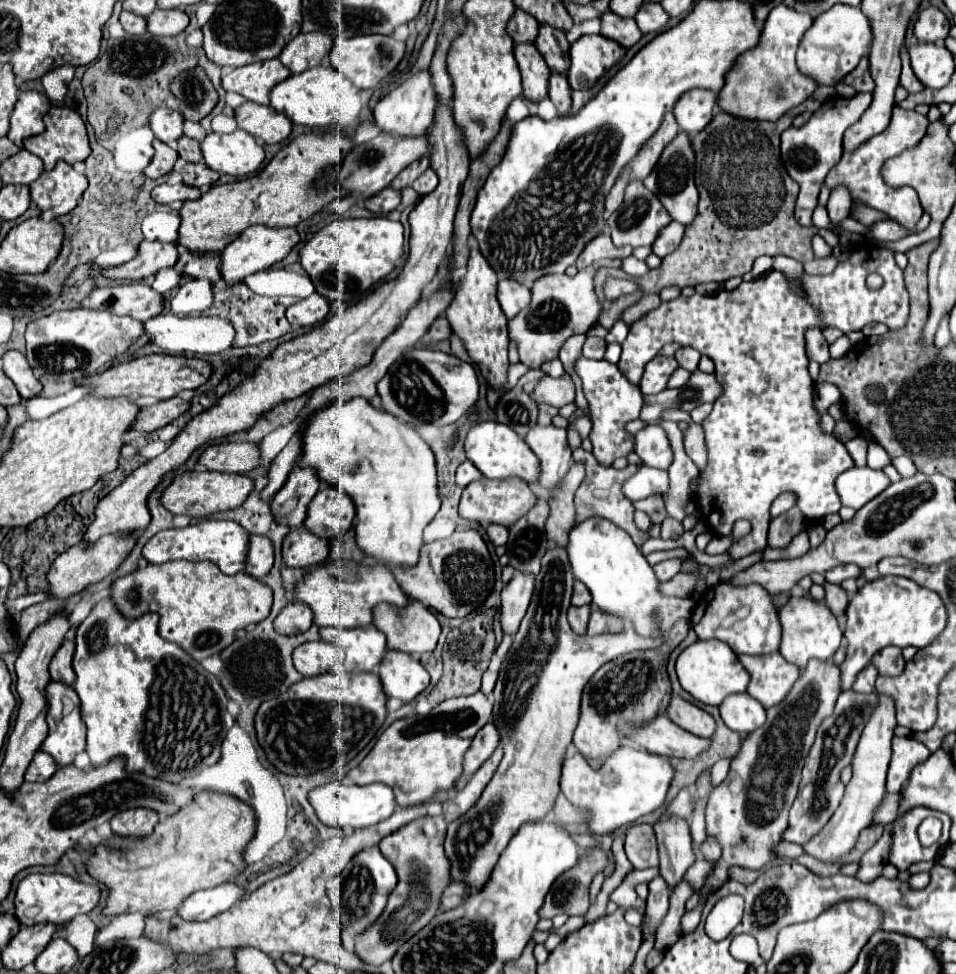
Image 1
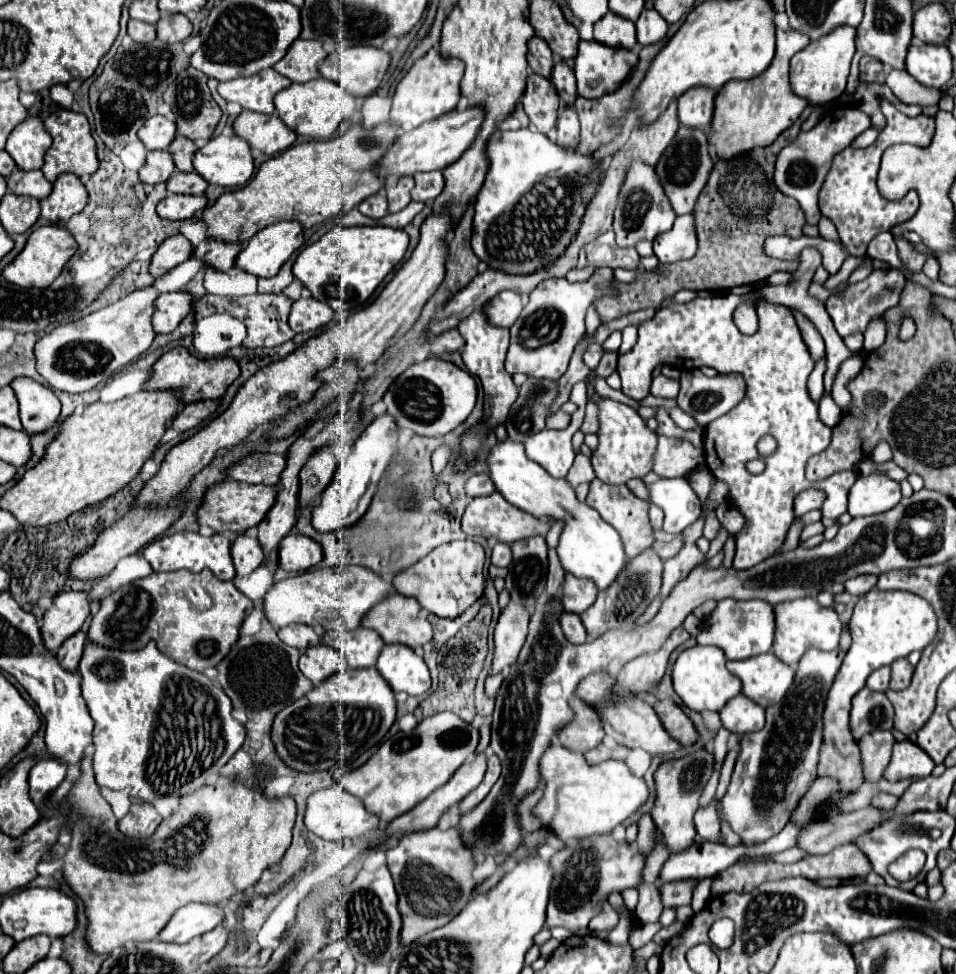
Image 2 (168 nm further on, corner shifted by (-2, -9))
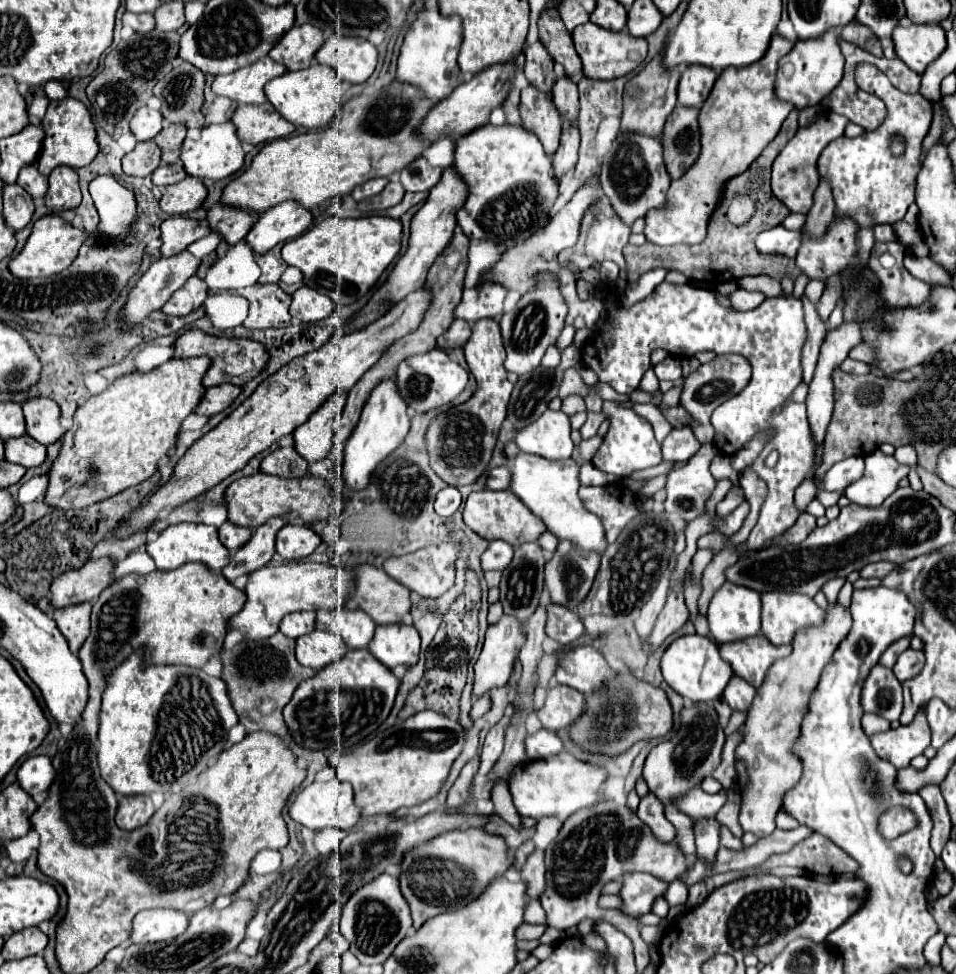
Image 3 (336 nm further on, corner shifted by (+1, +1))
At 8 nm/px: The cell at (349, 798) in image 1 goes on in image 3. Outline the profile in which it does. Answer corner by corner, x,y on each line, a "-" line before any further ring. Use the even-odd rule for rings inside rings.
331,779
327,783
311,783
303,791
299,791
295,795
295,801
289,807
289,817
315,831
325,829
325,827
339,827
347,831
359,821
361,809
357,809
353,801
353,787
339,779

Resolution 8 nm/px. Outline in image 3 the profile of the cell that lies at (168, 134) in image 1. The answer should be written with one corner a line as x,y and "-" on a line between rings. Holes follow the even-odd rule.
141,107
135,111
131,119
131,133
137,141
149,141
161,131
163,117
159,111
153,111
149,107

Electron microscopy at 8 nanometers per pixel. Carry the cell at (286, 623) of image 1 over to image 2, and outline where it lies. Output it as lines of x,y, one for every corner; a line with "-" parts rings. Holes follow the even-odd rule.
292,623
292,625
286,625
278,631
278,637
290,645
290,647
296,647
300,651
312,647
312,645
318,645
320,643
320,637
316,635
316,631
304,623

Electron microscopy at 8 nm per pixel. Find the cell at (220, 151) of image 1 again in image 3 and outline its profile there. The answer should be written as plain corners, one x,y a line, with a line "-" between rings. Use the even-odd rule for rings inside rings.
225,121
221,125
203,127
197,141
195,139
185,139
181,147
183,147
181,149
181,161
183,161
185,173
193,175
193,177
207,177
207,179
219,181
219,179
225,179
225,177
237,173
243,167
245,153
241,149
237,129
231,121

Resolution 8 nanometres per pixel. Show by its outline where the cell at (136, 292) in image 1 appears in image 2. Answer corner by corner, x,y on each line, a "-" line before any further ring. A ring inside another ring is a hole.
166,293
154,301
152,329
154,333
170,333
190,313
192,297
188,293

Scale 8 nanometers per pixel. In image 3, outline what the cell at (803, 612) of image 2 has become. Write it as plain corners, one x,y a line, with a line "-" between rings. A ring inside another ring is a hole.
769,591
761,595
761,631
773,645
793,641
797,629
823,623
825,611
815,601
801,593

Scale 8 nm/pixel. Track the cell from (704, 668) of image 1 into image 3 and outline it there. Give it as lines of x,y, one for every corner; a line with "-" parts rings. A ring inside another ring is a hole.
685,635
675,639
661,659
661,671
665,681
681,695
691,701
713,701
721,697
729,679
733,677
733,669
719,657
719,647
709,637
701,635

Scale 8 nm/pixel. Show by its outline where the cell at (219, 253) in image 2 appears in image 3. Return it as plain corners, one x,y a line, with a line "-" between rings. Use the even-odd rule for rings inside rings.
215,205
207,211
207,223
213,231
221,233
223,239
231,245
231,243
237,243
239,239
243,239
253,221
257,219
259,215
249,211
249,209
243,209
243,207
231,207
231,205

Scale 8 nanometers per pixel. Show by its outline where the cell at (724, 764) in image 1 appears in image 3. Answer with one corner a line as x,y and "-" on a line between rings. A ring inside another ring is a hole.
699,819
695,823
695,845
697,845
697,859
703,861
707,867
713,867
715,853
719,849
719,821
717,819

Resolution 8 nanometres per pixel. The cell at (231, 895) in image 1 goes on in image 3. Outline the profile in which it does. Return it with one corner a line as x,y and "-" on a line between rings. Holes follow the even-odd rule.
173,909
141,911
133,919
129,941
135,945
169,941
179,937
187,925
189,925
189,919
183,911
173,911

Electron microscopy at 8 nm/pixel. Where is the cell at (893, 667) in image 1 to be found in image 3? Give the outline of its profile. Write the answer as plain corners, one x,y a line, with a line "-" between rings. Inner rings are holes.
907,649
907,651
903,651
903,653
899,655
899,659
897,659
895,667
893,667
893,673
897,675
899,681
907,681
907,679
919,675
921,669
923,669
923,665
925,665
925,655
923,655
923,651

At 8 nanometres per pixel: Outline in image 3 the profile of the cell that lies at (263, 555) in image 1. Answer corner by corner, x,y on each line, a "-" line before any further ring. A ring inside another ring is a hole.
225,521
219,529
219,539
221,543
229,549
229,551
237,551
239,547
243,547
249,539
251,539
251,529
235,525
231,521

